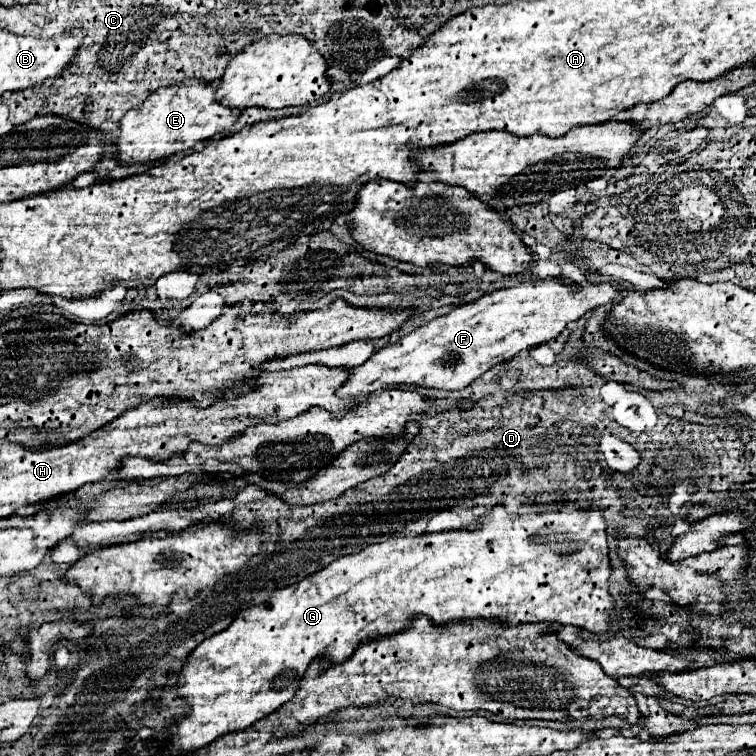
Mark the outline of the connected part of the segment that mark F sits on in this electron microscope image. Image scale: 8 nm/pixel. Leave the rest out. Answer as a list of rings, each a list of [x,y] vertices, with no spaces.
[[[556,277],[488,293],[456,307],[448,315],[432,319],[402,337],[396,345],[376,351],[366,363],[352,367],[348,381],[336,393],[340,397],[358,397],[374,393],[388,383],[462,389],[490,367],[558,337],[568,323],[578,321],[596,307],[612,303],[620,291],[618,283],[578,285]]]

